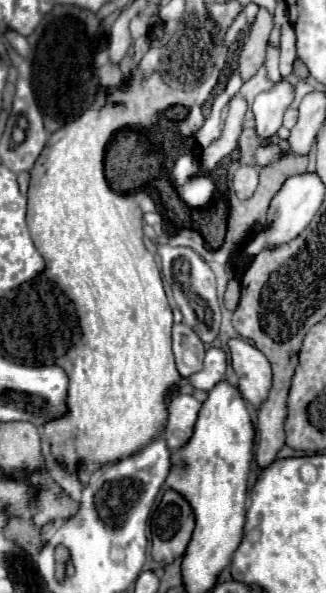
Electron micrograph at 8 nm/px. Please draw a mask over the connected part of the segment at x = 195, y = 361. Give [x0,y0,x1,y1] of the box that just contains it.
[173,324,205,378]

